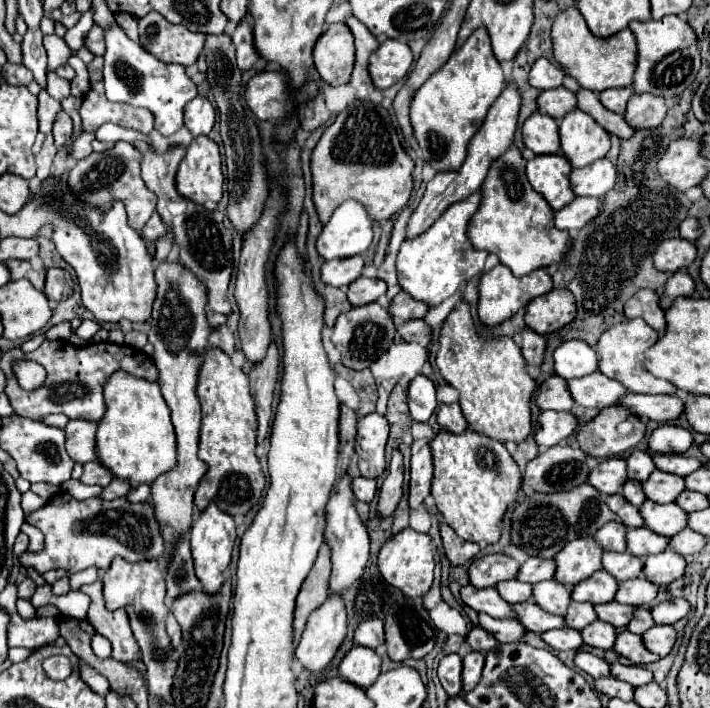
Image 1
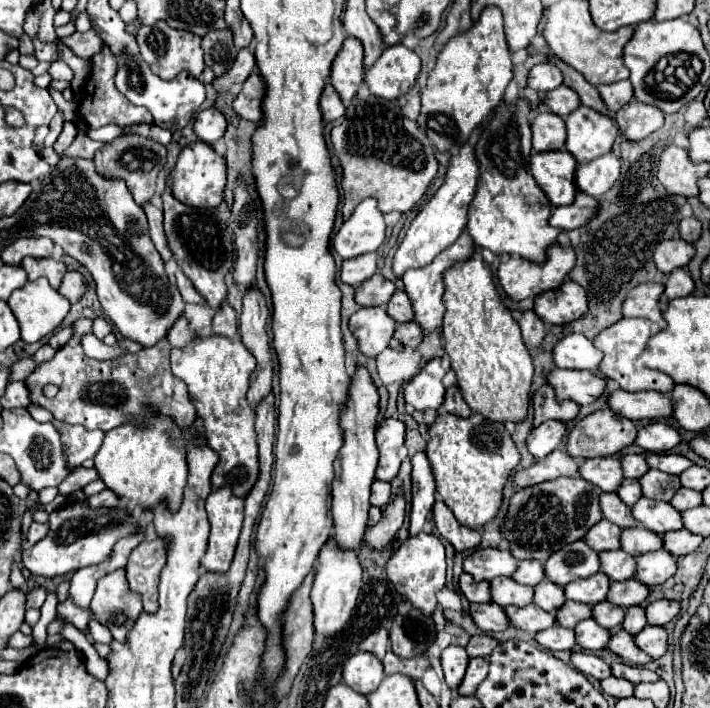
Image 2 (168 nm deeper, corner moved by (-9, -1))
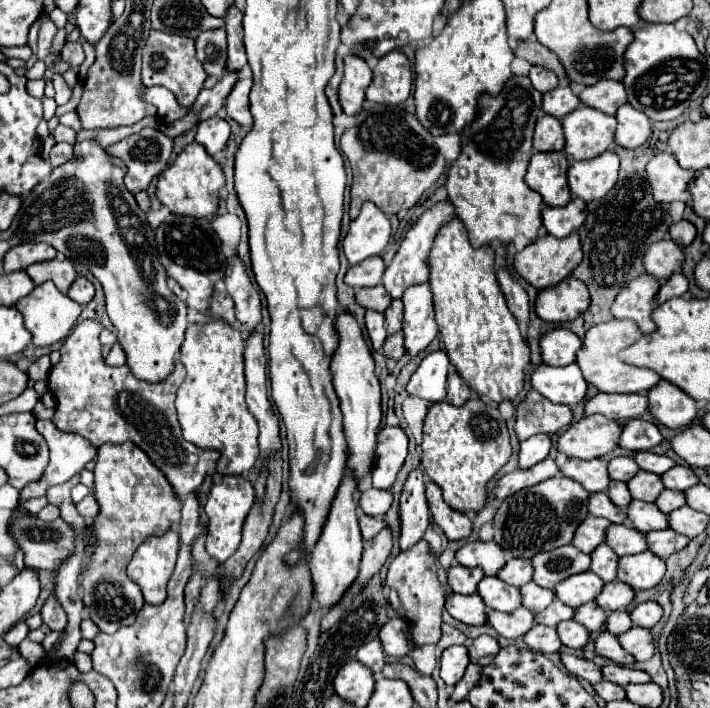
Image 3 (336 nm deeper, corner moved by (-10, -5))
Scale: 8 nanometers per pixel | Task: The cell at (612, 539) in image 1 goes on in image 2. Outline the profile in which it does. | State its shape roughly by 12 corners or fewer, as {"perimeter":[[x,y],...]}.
{"perimeter":[[604,518],[594,524],[584,542],[596,550],[618,550],[618,532]]}

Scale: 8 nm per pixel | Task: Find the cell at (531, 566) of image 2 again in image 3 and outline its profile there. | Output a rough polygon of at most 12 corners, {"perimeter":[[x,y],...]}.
{"perimeter":[[511,558],[497,576],[519,588],[533,578],[531,560]]}

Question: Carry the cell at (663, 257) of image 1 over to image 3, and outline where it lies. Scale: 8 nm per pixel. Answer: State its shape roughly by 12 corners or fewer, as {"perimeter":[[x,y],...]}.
{"perimeter":[[669,238],[649,246],[645,270],[667,280],[685,262],[683,248]]}

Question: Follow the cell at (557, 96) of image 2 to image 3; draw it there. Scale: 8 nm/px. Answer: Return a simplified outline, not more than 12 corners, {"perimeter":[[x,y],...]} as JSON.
{"perimeter":[[569,86],[543,94],[543,110],[563,120],[581,100]]}

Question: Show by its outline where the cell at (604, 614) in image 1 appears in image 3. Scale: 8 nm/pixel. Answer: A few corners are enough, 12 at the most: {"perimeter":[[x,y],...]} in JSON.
{"perimeter":[[595,602],[575,610],[575,620],[589,632],[601,632],[607,612]]}

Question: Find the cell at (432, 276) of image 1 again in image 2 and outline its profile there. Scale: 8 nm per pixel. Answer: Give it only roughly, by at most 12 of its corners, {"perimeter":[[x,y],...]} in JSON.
{"perimeter":[[464,232],[430,266],[408,270],[404,290],[424,334],[442,326],[442,274],[470,258]]}

